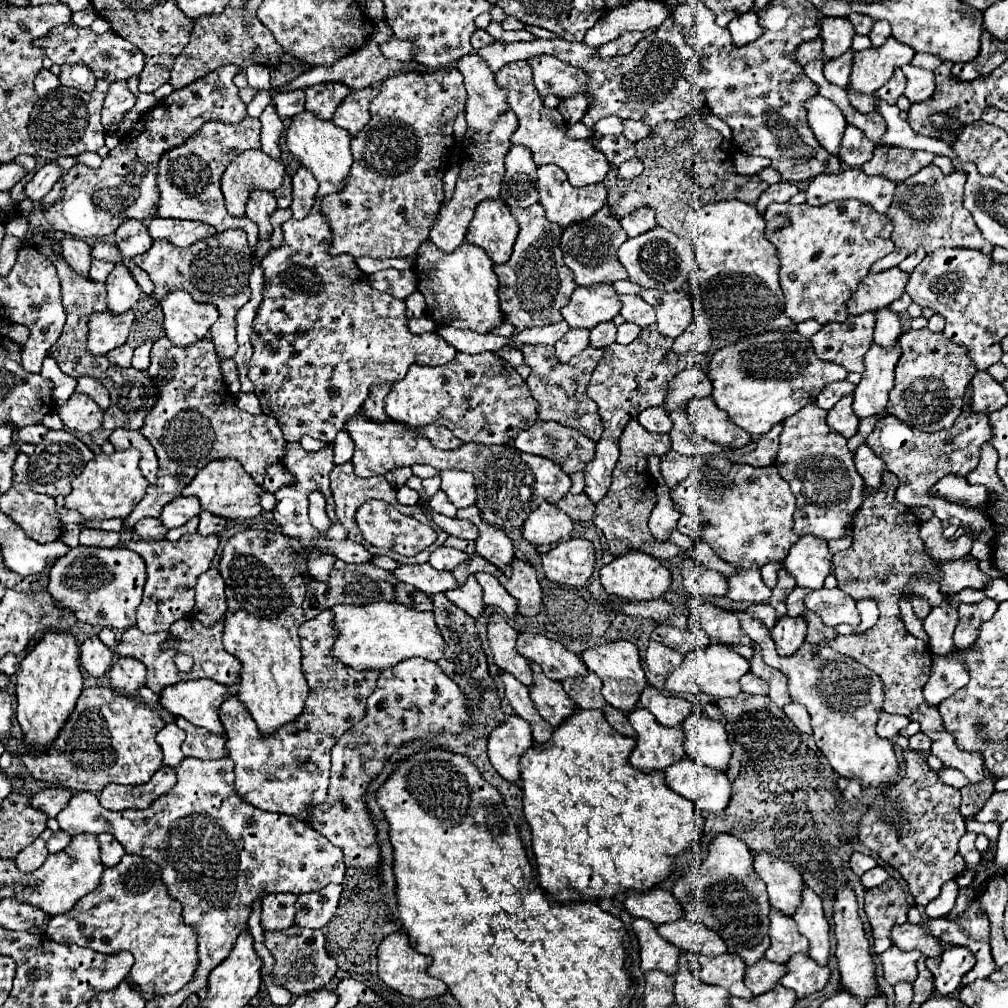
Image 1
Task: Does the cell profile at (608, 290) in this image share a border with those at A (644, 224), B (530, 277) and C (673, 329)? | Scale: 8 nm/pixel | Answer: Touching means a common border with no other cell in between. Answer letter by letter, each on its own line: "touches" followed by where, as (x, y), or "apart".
A: apart
B: touches (567, 302)
C: touches (615, 289)

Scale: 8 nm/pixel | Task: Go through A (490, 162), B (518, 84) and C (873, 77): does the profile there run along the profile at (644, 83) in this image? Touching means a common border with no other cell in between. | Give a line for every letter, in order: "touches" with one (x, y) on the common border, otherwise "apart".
A: touches (485, 61)
B: touches (509, 63)
C: apart

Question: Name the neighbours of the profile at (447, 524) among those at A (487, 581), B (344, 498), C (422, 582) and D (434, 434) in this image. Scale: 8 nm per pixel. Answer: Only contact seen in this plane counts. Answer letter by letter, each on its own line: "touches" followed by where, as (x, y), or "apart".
A: apart
B: touches (435, 524)
C: apart
D: apart

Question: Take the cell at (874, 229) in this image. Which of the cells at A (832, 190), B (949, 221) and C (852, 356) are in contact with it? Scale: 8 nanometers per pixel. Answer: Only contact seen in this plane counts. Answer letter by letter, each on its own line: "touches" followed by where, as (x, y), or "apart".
A: touches (848, 199)
B: touches (892, 229)
C: touches (837, 322)

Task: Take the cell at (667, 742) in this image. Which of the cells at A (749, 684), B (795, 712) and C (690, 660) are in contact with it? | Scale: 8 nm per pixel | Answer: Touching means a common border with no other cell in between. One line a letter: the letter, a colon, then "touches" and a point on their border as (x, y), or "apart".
A: apart
B: apart
C: apart

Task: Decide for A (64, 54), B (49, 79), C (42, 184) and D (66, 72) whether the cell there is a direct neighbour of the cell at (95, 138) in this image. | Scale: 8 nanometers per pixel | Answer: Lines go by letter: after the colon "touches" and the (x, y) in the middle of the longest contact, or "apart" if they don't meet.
A: touches (103, 78)
B: touches (49, 91)
C: touches (49, 162)
D: touches (80, 89)

